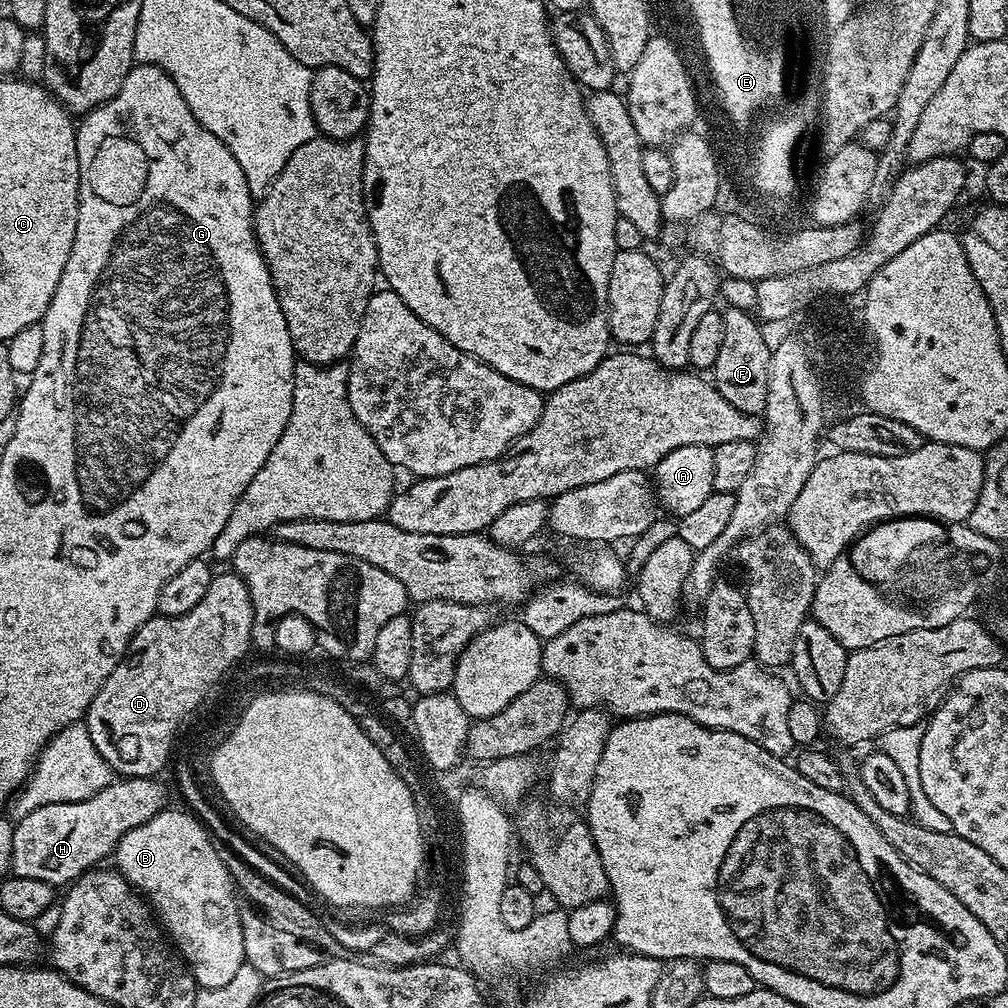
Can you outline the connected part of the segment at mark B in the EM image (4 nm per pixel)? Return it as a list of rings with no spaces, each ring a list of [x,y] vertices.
[[[172,806],[165,807],[150,822],[130,830],[118,842],[114,853],[115,871],[125,876],[129,884],[148,901],[161,929],[180,953],[200,988],[217,988],[231,982],[243,966],[242,905],[236,901],[238,889],[226,870],[222,858],[216,853],[217,845],[207,828],[188,810],[179,812]]]

